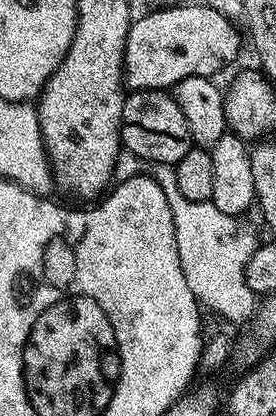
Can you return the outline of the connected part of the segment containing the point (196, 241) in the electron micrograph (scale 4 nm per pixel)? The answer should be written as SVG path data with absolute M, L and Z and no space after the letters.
M156 165L151 175L159 182L163 194L167 194L175 222L179 262L183 278L187 278L187 286L191 286L191 294L206 309L209 307L211 311L218 312L233 324L252 321L259 303L258 294L247 286L245 277L247 262L259 243L252 226L244 224L244 219L223 214L212 202L191 202L183 198L183 194L179 194L179 186L175 186L175 174L170 165Z

